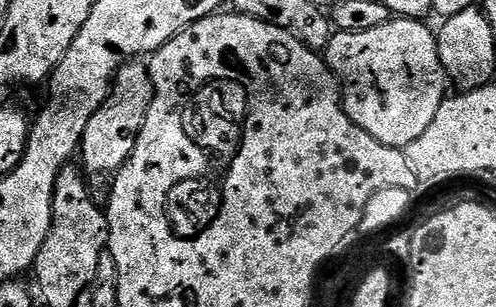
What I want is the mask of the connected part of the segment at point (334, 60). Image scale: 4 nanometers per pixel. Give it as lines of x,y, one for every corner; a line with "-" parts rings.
394,17
382,26
372,27
368,31
355,33
335,32
330,44
324,50
324,60
330,66
330,72
338,78
344,90
344,108
352,120
368,135
393,149
405,150
436,119
436,111
448,96
448,78
440,63
438,38
435,30
426,26
425,20
414,21
411,17

